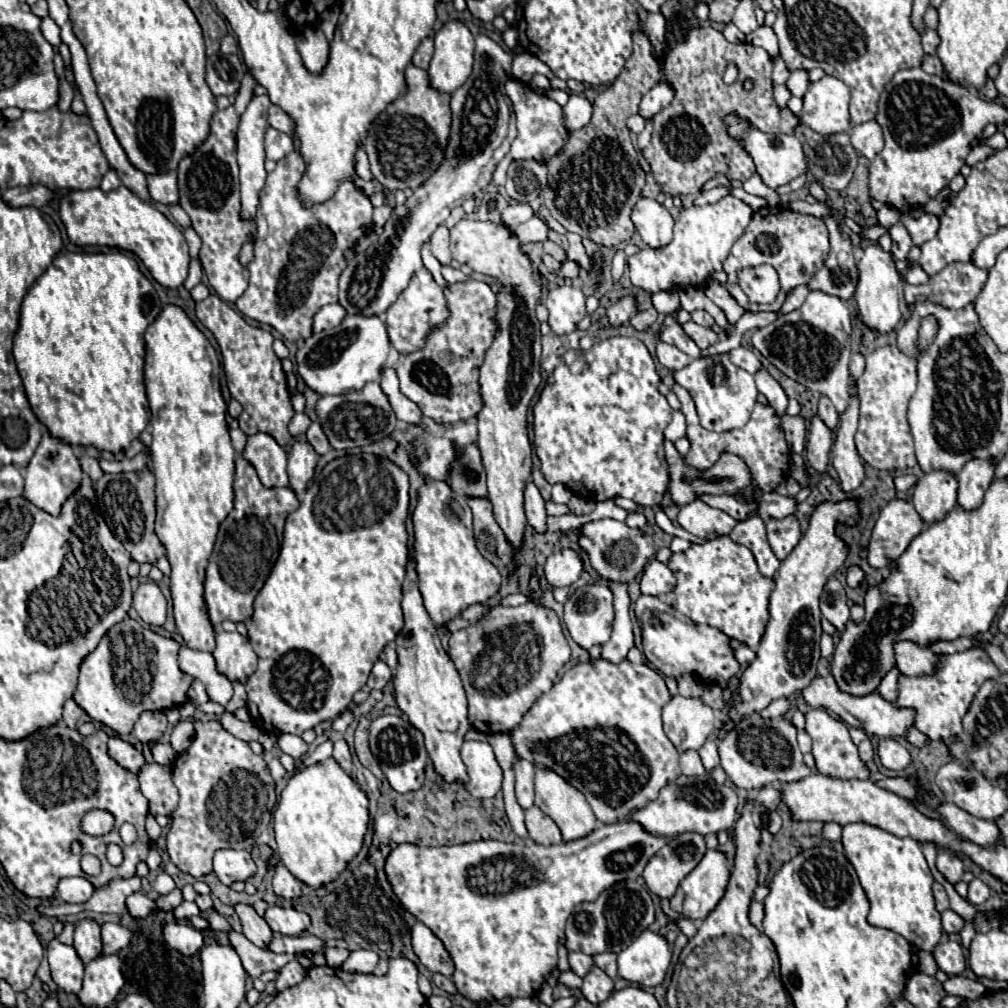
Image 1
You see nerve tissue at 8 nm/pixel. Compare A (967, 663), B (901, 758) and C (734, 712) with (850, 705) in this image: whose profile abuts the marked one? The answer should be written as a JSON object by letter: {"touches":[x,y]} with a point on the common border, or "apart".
{"A":{"touches":[905,708]},"B":{"touches":[891,737]},"C":{"touches":[808,683]}}

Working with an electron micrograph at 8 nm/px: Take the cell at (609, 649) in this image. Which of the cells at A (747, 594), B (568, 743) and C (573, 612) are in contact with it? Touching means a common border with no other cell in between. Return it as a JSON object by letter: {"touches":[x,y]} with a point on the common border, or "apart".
{"A":"apart","B":{"touches":[613,662]},"C":{"touches":[613,615]}}

